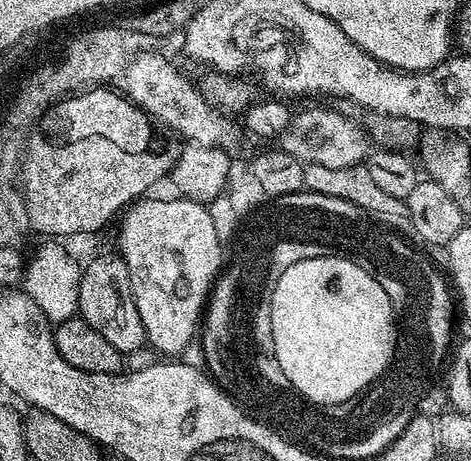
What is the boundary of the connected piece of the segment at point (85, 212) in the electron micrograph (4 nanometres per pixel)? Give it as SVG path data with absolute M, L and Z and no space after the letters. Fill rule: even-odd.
M93 135L69 143L61 143L45 150L45 141L37 147L39 165L37 187L32 193L30 203L30 228L45 234L45 237L64 239L71 235L89 235L101 230L117 213L118 215L133 202L146 196L151 187L161 179L170 176L174 165L181 157L183 150L182 140L178 136L171 138L165 149L157 151L150 149L143 153L131 154L127 150L117 149L117 144L107 137Z

